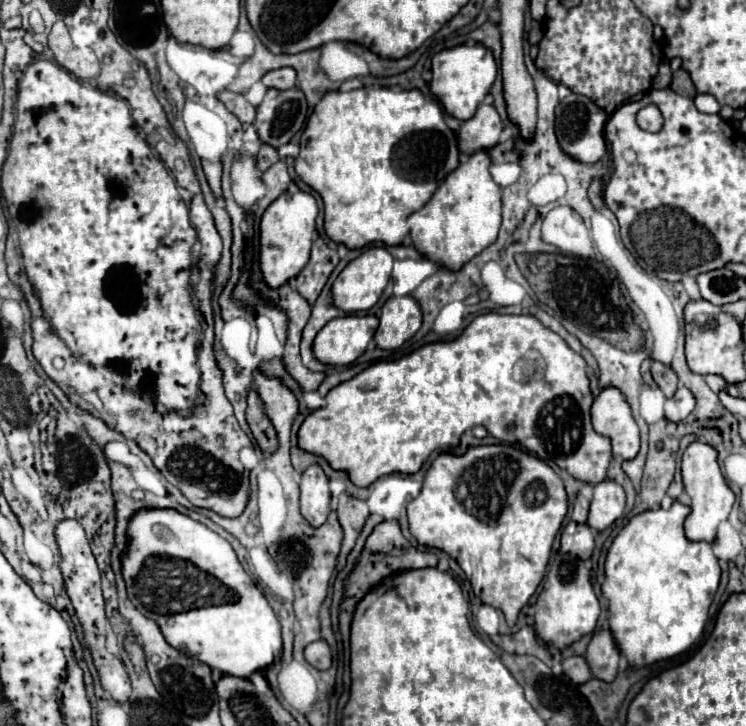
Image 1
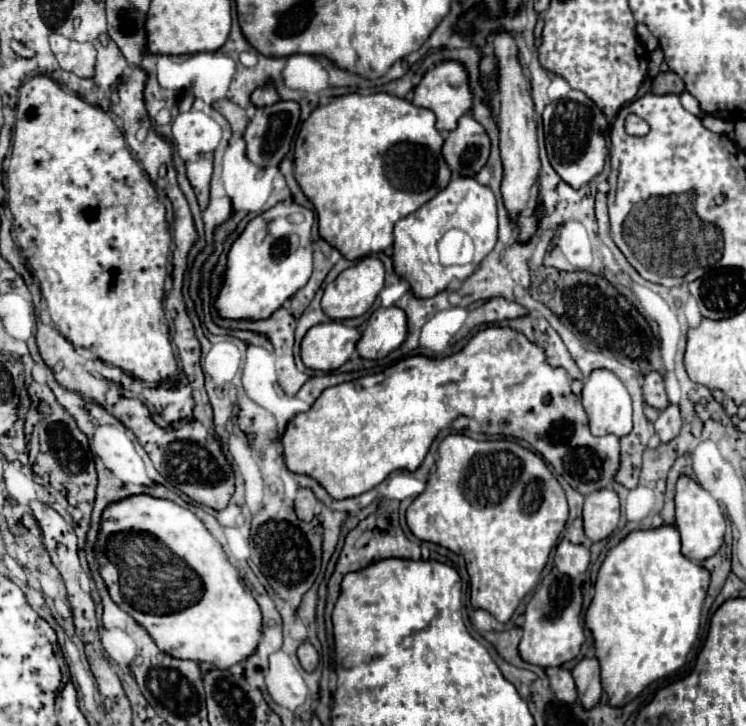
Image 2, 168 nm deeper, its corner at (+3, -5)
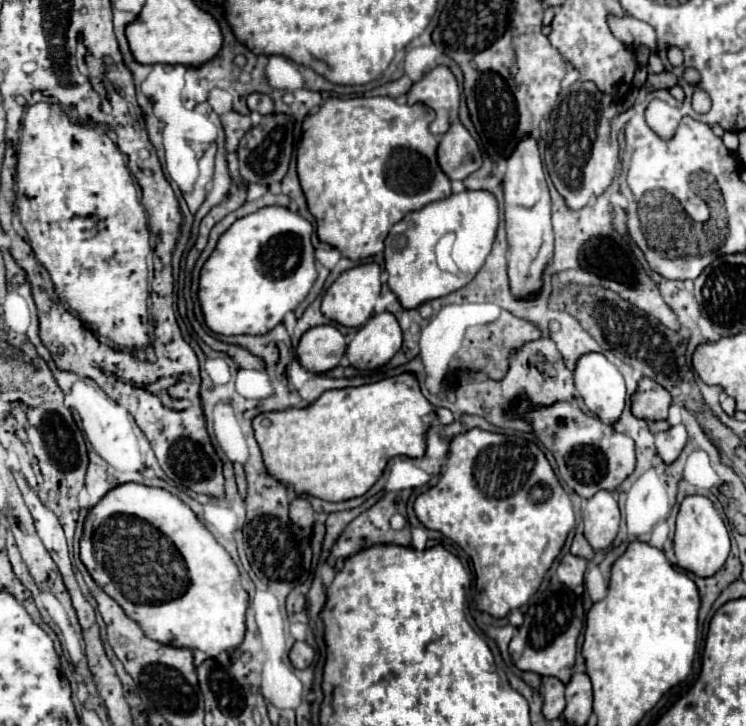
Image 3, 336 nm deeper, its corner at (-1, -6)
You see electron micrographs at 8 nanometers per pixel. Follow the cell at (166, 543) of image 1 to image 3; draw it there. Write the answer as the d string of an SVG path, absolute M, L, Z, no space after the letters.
M126 482L108 490L84 520L80 560L94 582L114 598L126 616L136 620L152 640L190 650L198 648L214 658L220 652L234 650L244 638L248 592L240 584L236 564L196 514L164 488Z

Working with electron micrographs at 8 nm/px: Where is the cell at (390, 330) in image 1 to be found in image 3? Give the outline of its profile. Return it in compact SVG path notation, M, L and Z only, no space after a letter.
M376 314L364 324L346 348L346 358L352 368L374 370L390 362L402 346L402 330L394 314Z

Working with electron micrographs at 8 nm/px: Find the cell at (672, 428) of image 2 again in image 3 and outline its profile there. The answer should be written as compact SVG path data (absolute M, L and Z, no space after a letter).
M682 424L656 434L656 452L664 464L672 464L682 454L684 446L686 446L686 428Z

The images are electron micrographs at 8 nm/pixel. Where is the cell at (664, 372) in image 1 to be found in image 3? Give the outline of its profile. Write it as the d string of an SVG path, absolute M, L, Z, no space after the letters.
M642 378L636 392L630 396L630 410L642 420L666 420L670 402L672 398L662 386L650 378Z

